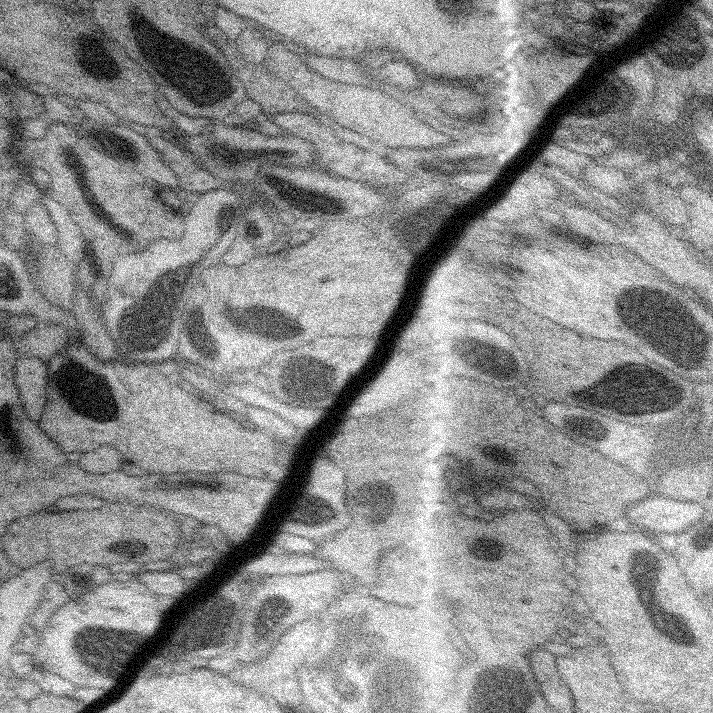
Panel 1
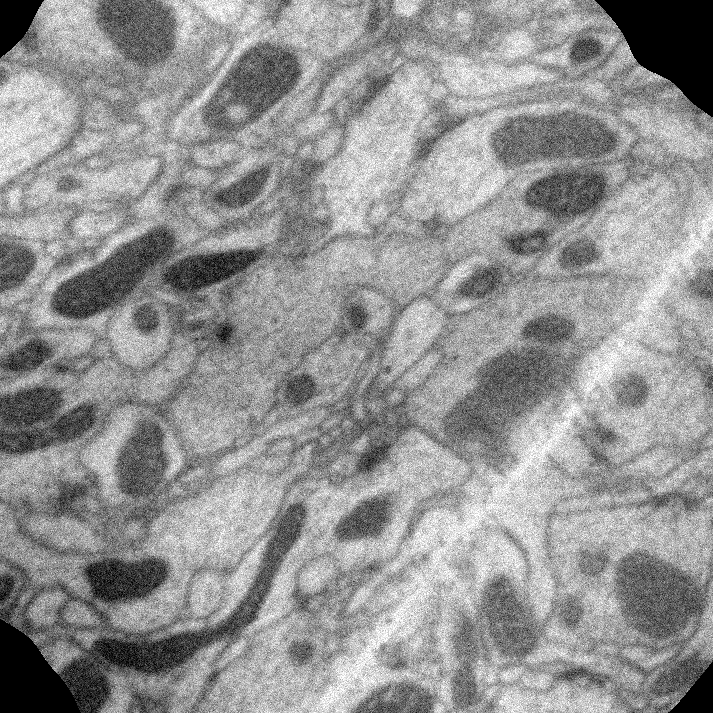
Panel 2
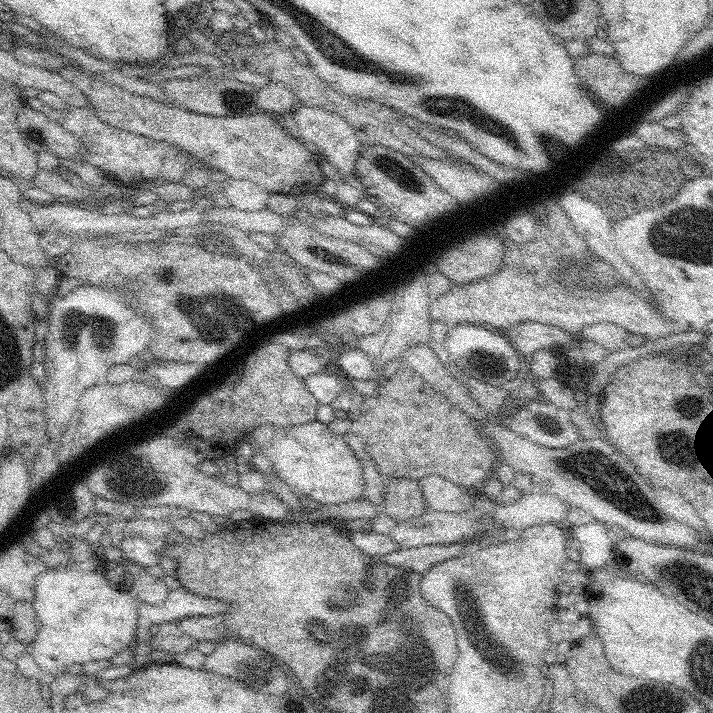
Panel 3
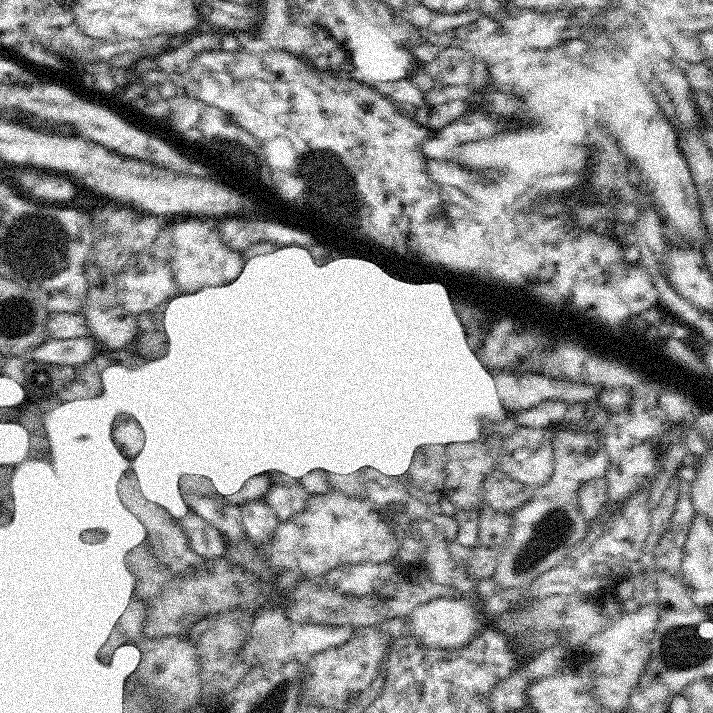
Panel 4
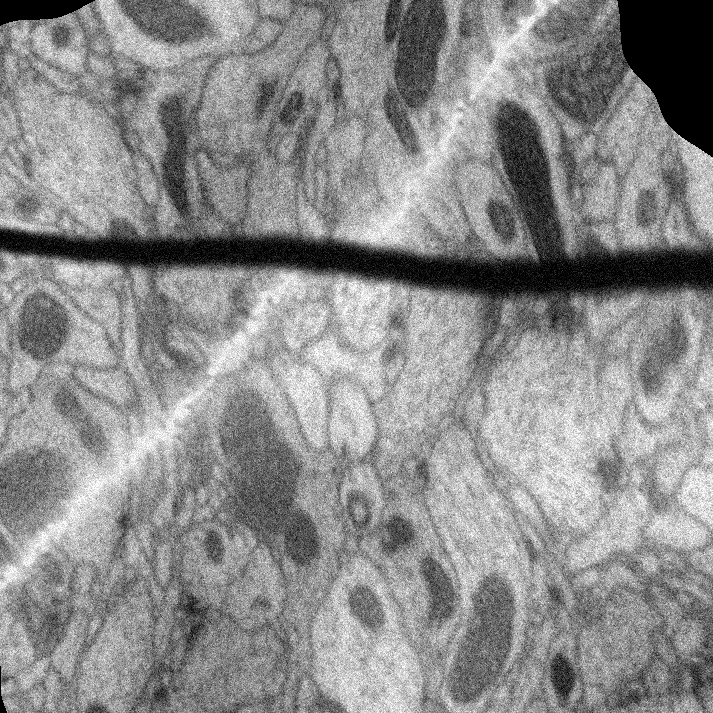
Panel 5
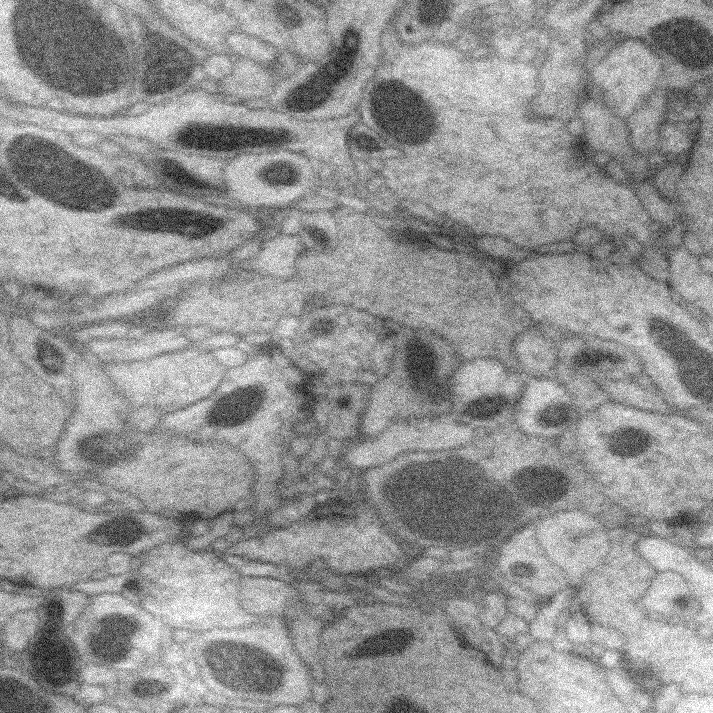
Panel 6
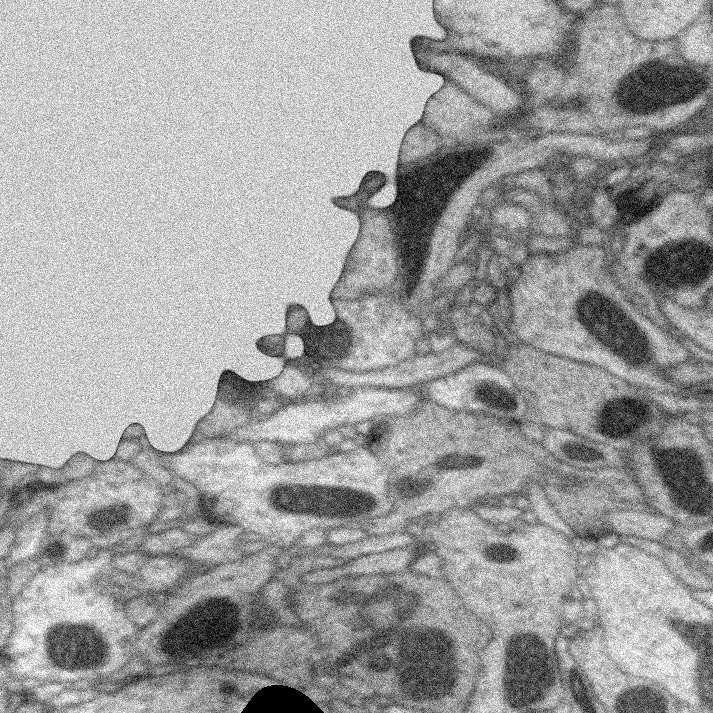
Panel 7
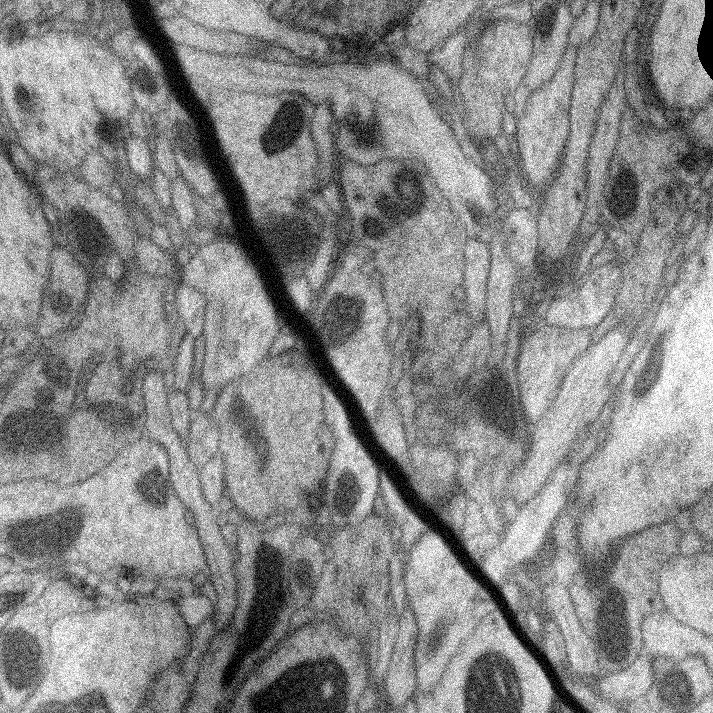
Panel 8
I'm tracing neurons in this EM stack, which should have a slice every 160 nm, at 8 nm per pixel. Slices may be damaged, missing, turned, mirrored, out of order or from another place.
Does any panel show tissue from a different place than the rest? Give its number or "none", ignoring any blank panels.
4

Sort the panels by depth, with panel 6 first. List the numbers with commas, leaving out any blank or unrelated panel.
6, 5, 2, 1, 7, 8, 3

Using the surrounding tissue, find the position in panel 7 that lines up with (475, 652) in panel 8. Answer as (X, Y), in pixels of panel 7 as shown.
(628, 283)

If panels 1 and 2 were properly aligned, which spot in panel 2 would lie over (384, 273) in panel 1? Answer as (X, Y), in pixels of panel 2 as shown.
(301, 292)

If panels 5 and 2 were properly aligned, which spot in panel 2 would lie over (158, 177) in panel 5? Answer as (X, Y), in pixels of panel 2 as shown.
(226, 644)

